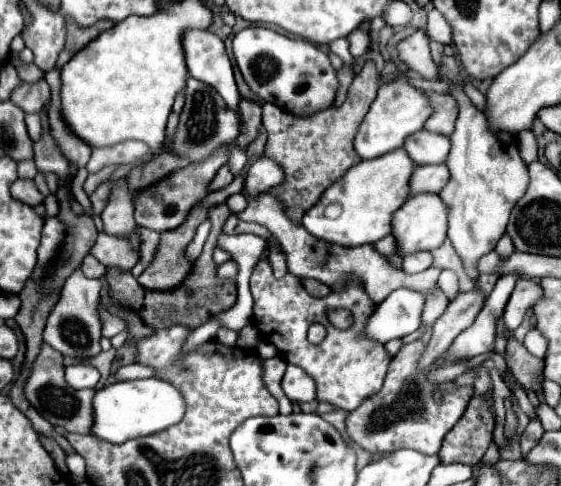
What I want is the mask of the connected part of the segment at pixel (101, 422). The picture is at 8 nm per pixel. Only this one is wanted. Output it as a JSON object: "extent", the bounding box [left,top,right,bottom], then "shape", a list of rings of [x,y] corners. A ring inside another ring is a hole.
{"extent":[91,378,185,444],"shape":[[[157,378],[115,382],[99,388],[93,396],[91,436],[105,440],[109,444],[121,444],[125,440],[147,436],[165,430],[167,426],[173,426],[183,418],[183,412],[185,412],[185,402],[169,382]]]}

